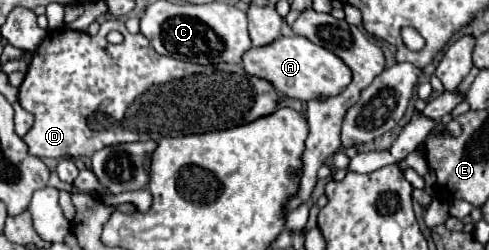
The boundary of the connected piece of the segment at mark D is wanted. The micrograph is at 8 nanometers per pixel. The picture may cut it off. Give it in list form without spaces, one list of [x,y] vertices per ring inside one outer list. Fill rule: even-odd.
[[[109,19],[101,23],[101,29],[95,37],[71,31],[55,29],[49,31],[43,43],[31,57],[29,69],[19,89],[19,103],[25,111],[35,117],[33,127],[23,137],[29,153],[35,157],[91,157],[95,151],[129,141],[159,141],[163,137],[181,137],[191,133],[209,133],[217,129],[229,129],[255,121],[263,115],[275,111],[277,91],[271,83],[257,79],[241,65],[195,65],[173,57],[159,55],[147,37],[131,35],[121,19]],[[109,31],[121,31],[125,43],[111,45],[105,35]]]

